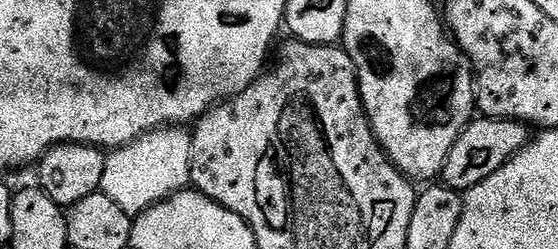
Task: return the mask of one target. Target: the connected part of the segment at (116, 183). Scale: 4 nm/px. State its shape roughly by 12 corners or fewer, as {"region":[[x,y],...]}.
{"region":[[148,131],[105,156],[101,192],[130,217],[190,186],[193,136]]}

